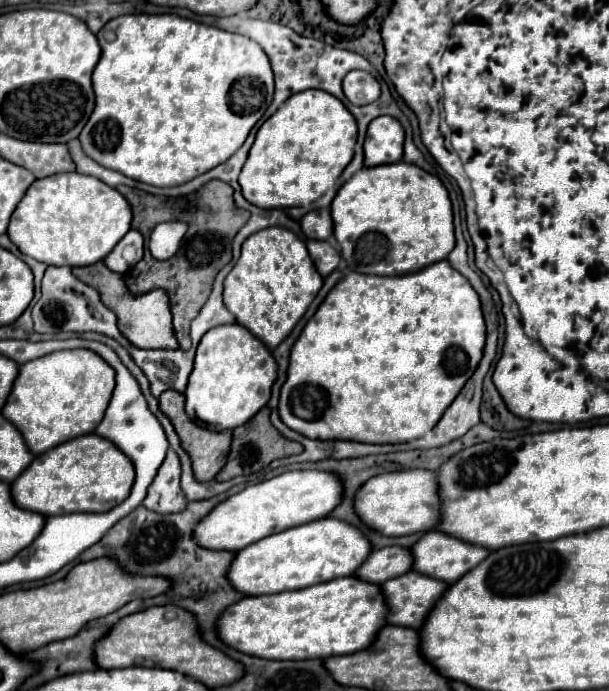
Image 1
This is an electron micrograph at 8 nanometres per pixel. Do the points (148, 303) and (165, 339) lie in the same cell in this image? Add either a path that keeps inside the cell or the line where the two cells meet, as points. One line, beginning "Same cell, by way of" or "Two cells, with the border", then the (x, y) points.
Same cell, by way of (155, 324)

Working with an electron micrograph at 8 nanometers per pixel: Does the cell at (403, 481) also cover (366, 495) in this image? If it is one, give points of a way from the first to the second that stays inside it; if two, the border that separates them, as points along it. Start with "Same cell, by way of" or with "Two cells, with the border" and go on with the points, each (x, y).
Same cell, by way of (368, 487)

